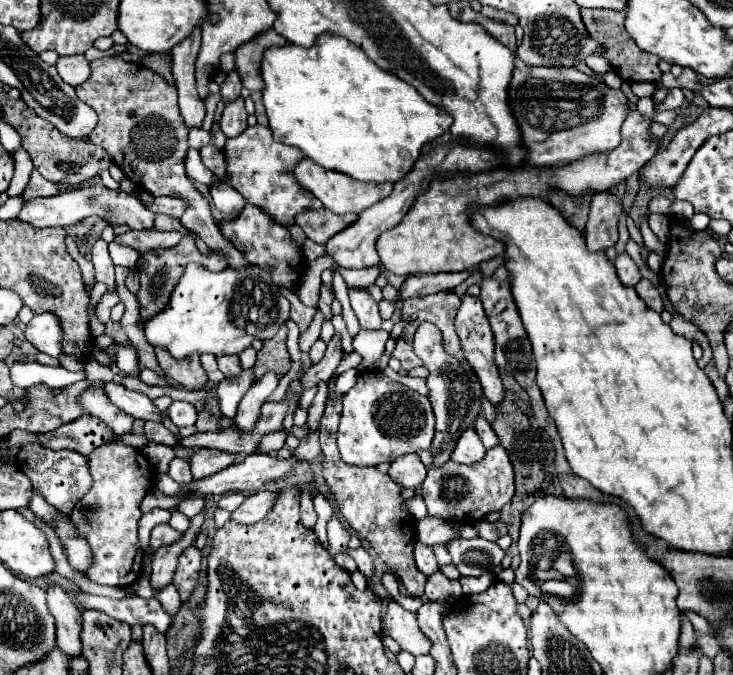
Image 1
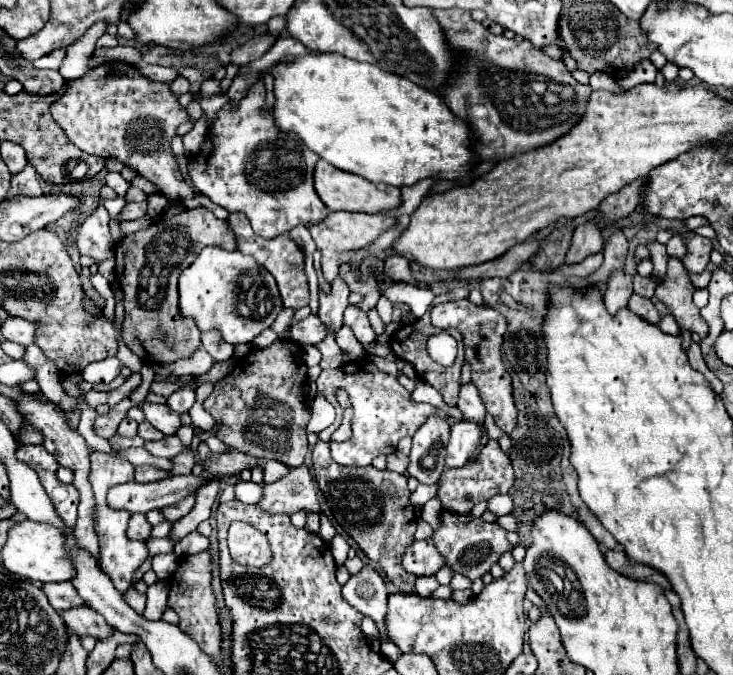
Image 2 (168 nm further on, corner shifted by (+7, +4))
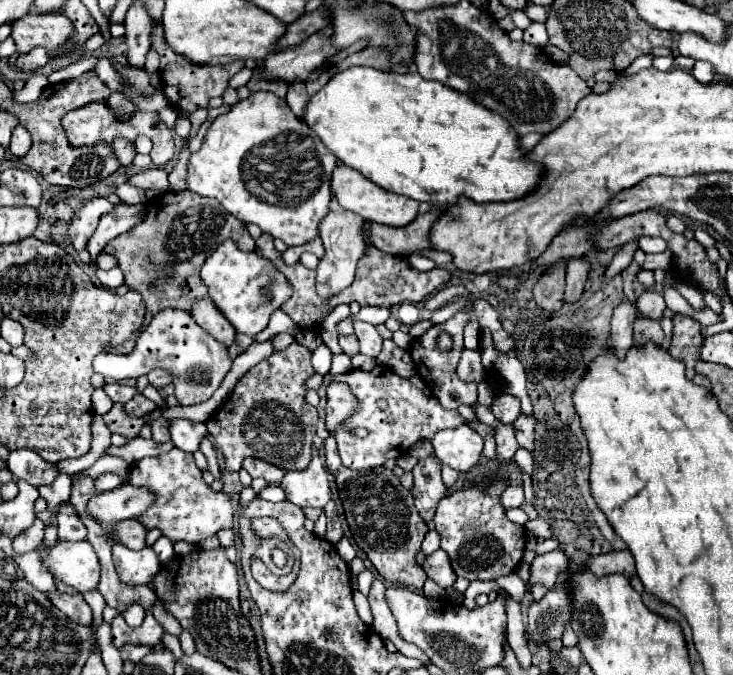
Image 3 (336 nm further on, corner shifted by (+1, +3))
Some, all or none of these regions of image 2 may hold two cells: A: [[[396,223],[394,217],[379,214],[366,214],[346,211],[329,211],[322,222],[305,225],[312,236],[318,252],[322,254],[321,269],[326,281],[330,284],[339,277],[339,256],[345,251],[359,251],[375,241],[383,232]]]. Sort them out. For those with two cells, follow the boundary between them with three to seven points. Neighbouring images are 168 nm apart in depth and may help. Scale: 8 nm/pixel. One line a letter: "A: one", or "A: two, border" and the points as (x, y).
A: one

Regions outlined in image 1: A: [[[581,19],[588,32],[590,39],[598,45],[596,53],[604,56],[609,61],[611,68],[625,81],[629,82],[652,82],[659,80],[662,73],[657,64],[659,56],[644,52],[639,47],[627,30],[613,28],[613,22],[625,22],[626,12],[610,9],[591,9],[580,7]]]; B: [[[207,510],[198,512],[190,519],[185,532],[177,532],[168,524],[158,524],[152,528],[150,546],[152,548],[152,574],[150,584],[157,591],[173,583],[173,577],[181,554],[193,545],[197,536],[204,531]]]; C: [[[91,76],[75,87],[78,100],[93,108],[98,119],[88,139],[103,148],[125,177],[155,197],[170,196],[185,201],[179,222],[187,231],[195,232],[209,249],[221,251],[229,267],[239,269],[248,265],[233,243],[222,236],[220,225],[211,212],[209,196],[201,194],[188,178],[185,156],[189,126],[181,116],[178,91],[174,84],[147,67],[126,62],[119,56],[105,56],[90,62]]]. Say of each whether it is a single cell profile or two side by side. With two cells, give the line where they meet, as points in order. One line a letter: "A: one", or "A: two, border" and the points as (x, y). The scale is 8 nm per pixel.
A: one
B: two, border (182, 532), (176, 540), (171, 543), (162, 544), (152, 552)
C: one

